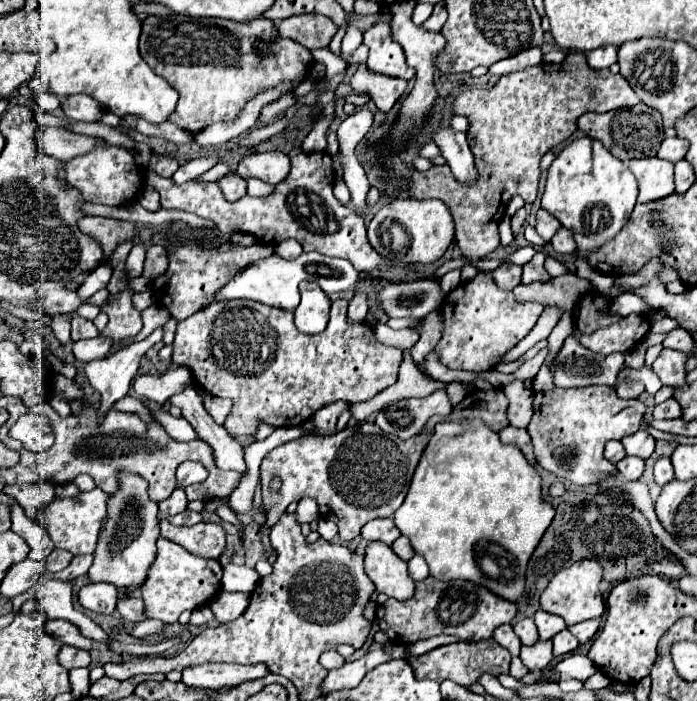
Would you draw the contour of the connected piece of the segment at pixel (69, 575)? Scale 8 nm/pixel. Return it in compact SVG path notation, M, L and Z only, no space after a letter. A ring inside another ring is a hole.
M93 554L90 556L79 555L73 557L71 563L62 571L54 573L43 573L45 579L60 579L63 581L72 581L79 576L85 575L93 562Z

